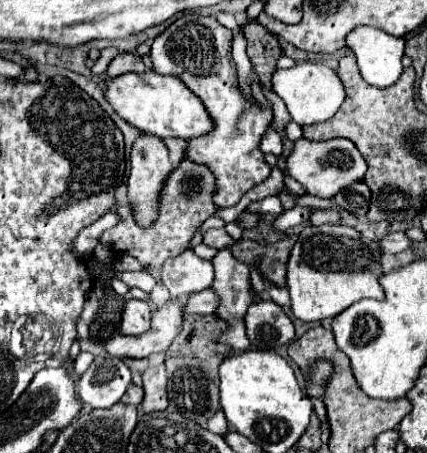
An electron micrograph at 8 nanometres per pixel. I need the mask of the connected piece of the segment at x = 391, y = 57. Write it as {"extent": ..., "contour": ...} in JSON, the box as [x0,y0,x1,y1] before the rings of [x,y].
{"extent":[348,27,405,88],"contour":[[[358,27],[348,35],[348,47],[354,51],[360,75],[366,83],[384,88],[394,84],[403,71],[405,39],[380,29]]]}

